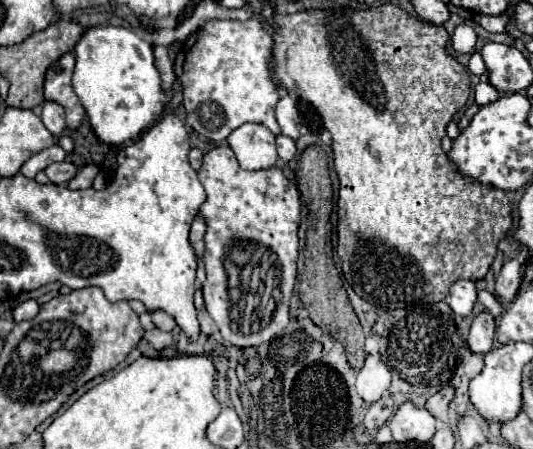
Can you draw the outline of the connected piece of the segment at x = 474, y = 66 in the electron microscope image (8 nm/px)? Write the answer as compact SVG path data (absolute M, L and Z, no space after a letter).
M474 52L474 54L470 56L470 64L468 64L468 70L470 70L472 74L476 74L476 76L482 76L482 74L486 72L484 60L482 60L482 56L480 56L478 52Z

